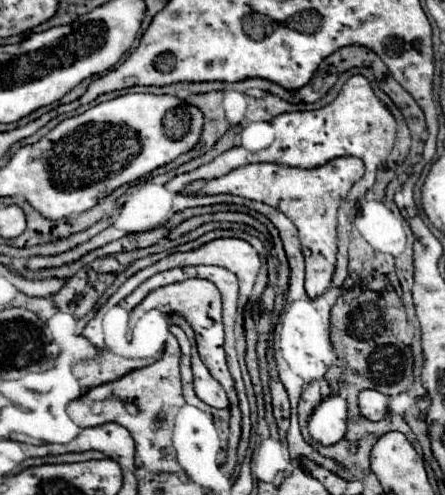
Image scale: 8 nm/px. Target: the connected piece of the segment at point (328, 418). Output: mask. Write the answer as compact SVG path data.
M339 395L325 399L309 419L309 433L321 445L335 445L347 431L347 403Z

